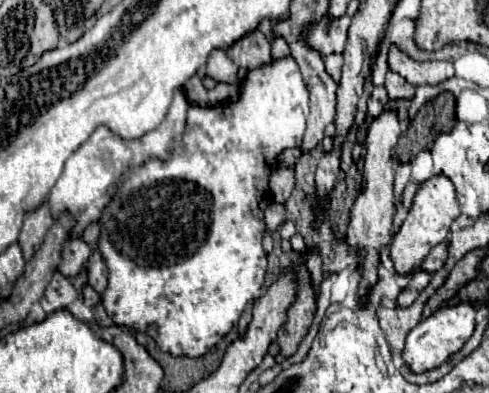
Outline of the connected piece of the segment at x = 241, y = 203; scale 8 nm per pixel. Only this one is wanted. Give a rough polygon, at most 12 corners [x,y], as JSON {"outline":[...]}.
{"outline":[[292,56],[188,108],[100,220],[118,326],[200,358],[262,296]]}

